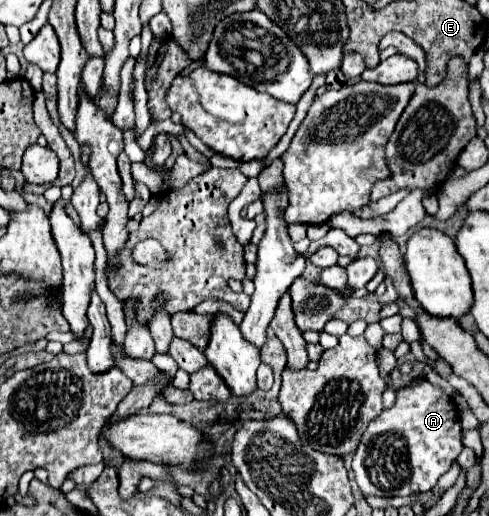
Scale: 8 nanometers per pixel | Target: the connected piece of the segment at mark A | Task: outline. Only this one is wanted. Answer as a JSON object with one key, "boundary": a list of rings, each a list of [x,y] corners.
{"boundary":[[[426,379],[414,383],[406,391],[398,391],[396,403],[382,411],[376,419],[370,421],[368,429],[364,431],[360,445],[356,449],[352,471],[356,477],[356,483],[364,495],[378,495],[378,497],[404,497],[412,493],[430,491],[440,475],[444,475],[452,461],[462,451],[462,427],[460,427],[460,413],[456,409],[456,403],[452,397],[448,397],[442,389],[430,385]]]}

